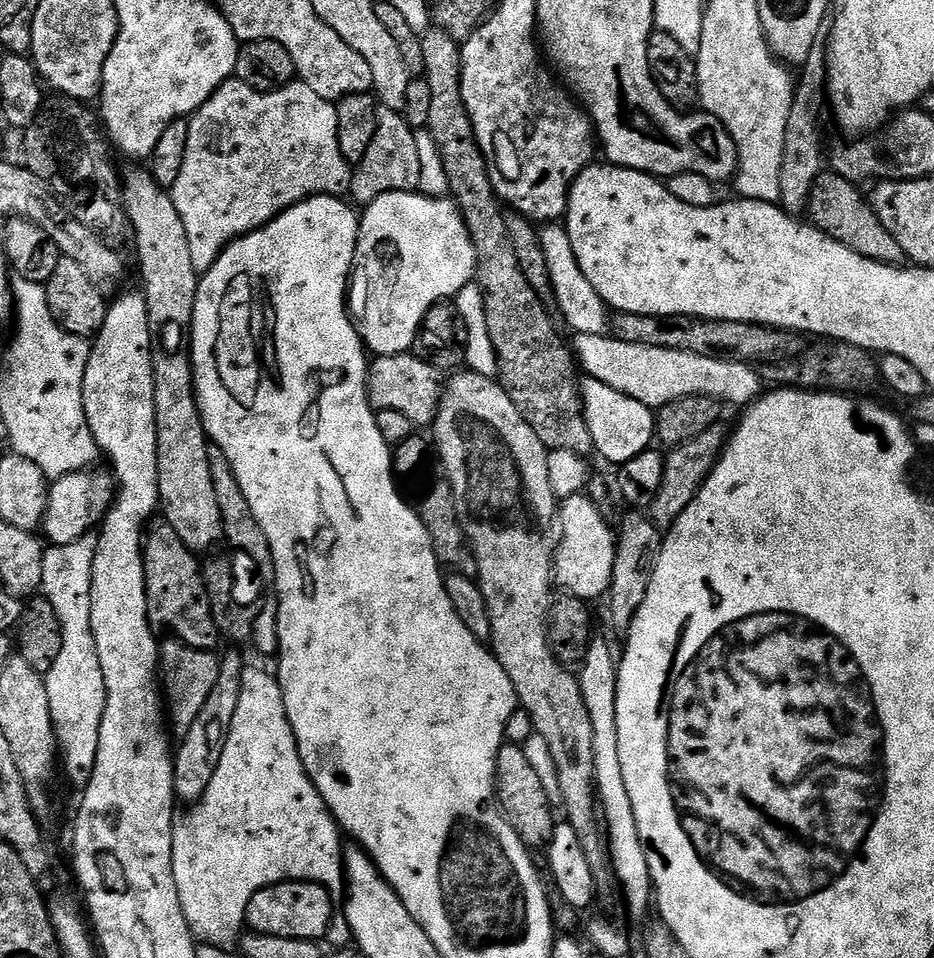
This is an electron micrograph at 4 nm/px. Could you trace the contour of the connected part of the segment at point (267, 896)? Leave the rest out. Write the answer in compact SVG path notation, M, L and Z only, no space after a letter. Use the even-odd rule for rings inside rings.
M285 882L258 890L248 907L247 927L274 938L323 941L332 924L334 897L321 884Z

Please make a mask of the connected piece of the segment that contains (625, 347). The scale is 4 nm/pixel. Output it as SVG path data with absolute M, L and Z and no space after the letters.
M579 334L576 341L571 341L570 348L574 353L574 360L581 369L584 368L589 377L638 402L645 404L647 408L659 410L665 404L681 400L687 396L708 396L711 400L719 400L725 405L740 404L747 406L761 395L760 376L755 367L750 364L733 364L731 360L715 360L714 358L702 358L694 354L686 354L682 350L662 350L654 346L634 346L630 342L622 342L611 334L599 336L598 334Z

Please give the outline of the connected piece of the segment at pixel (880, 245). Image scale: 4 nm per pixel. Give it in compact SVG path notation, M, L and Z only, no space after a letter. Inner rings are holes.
M821 171L808 195L807 219L830 238L842 242L842 246L850 246L850 250L862 254L862 258L883 264L903 265L906 257L902 246L898 246L894 234L890 234L890 230L878 222L878 214L872 209L869 197L860 192L863 191L857 185L837 172Z

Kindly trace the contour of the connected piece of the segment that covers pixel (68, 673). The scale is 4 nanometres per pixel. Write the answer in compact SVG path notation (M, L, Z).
M89 534L66 546L52 546L44 553L42 562L43 599L54 606L62 630L62 651L54 666L44 676L49 695L50 714L62 753L62 772L68 775L76 790L90 782L94 762L98 758L98 730L102 730L102 714L106 710L106 682L98 662L98 650L90 626L92 597L92 567L96 553L96 536Z

